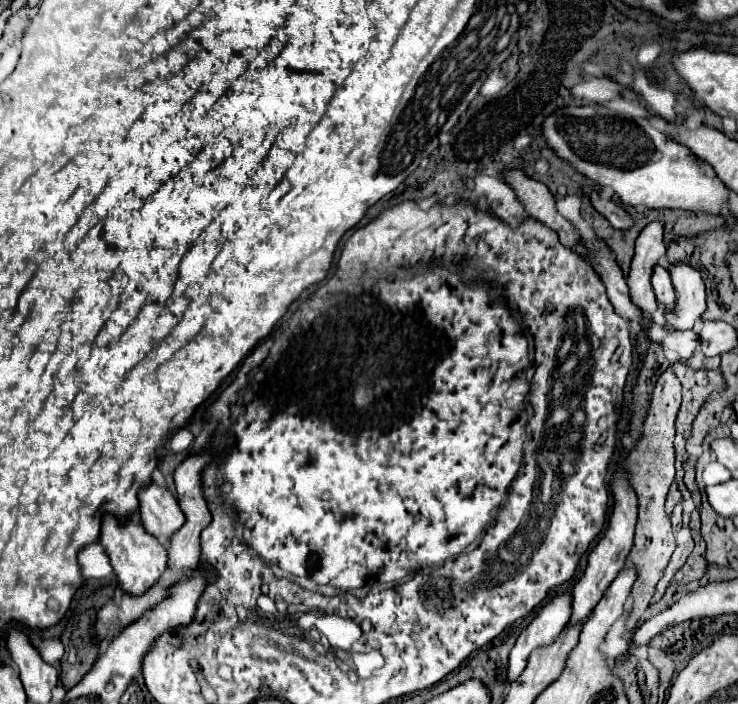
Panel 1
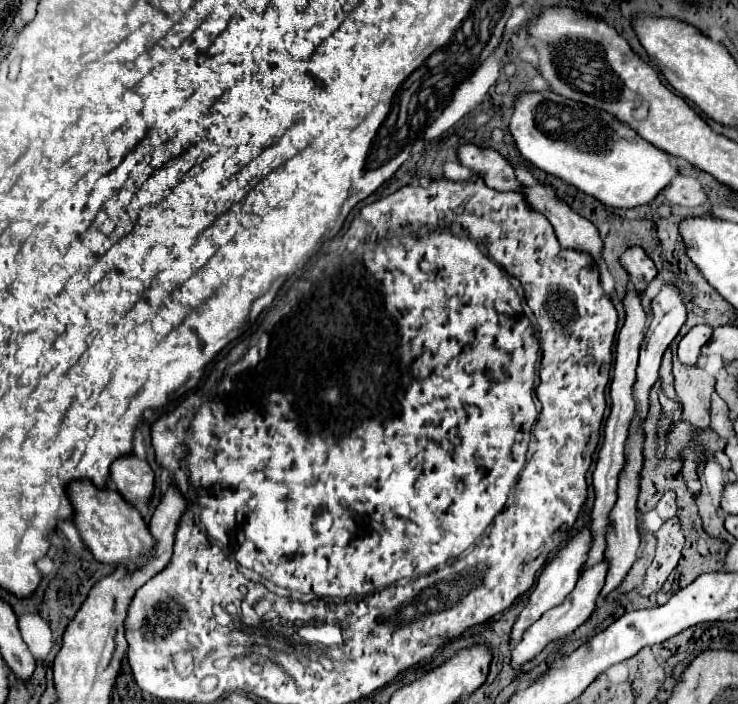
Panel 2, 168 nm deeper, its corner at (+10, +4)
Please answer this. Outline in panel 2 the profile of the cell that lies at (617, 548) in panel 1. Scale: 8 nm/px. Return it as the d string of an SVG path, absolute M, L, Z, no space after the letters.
M628 289L628 295L624 299L624 307L626 307L626 321L624 327L620 329L618 335L618 345L616 345L616 363L614 363L614 379L610 385L610 397L612 397L612 411L608 415L606 421L606 429L604 429L604 443L600 449L600 457L594 469L594 491L596 491L596 501L594 501L594 511L592 511L592 533L594 533L594 543L588 555L588 561L584 565L592 567L594 563L604 559L604 549L606 549L606 527L608 527L608 513L616 503L616 487L618 487L618 473L622 471L622 465L626 463L624 457L624 449L626 449L626 439L628 439L628 427L630 421L636 415L636 401L634 401L634 381L636 381L636 365L638 365L638 351L646 333L646 313L640 305L638 295L634 293L634 289Z

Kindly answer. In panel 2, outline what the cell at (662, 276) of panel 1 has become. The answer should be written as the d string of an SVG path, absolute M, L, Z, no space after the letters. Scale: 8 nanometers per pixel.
M638 245L628 247L620 255L620 265L626 269L630 281L634 283L634 287L638 291L644 291L648 287L648 283L656 277L656 265L654 265L654 261Z

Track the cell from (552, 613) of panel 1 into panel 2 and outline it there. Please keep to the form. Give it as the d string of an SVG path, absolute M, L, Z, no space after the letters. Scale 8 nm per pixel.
M588 521L562 549L558 549L556 557L550 559L550 561L546 563L546 567L542 569L542 573L538 575L536 587L534 587L534 591L532 591L532 595L530 595L530 601L528 601L528 605L524 607L524 611L520 613L518 621L514 623L510 647L516 647L516 643L518 643L518 641L522 639L522 635L524 635L524 631L526 631L534 621L538 621L548 609L560 605L560 603L566 599L566 595L570 593L570 589L574 589L574 585L576 585L578 577L580 577L580 569L582 569L582 565L586 563L590 545L592 545L592 533L590 533L590 521Z

